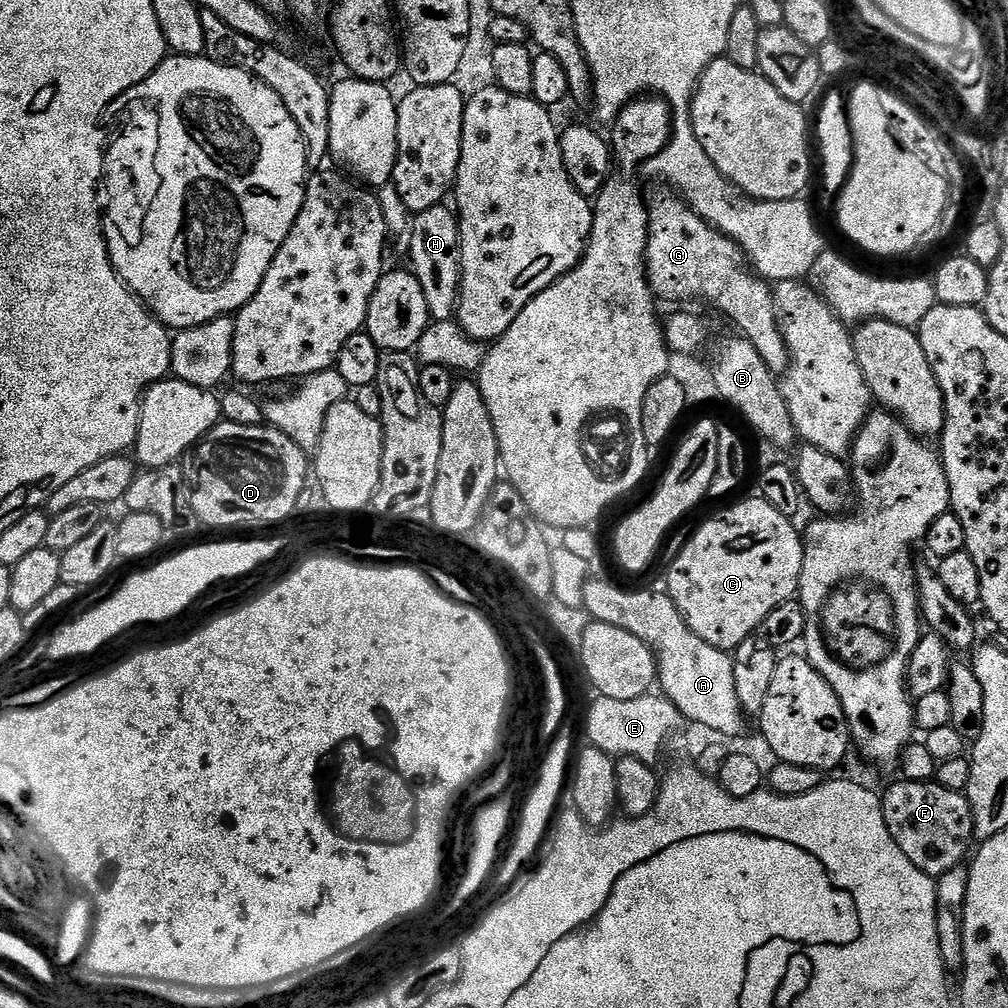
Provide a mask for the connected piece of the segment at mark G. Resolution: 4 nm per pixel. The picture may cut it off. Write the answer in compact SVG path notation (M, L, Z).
M667 194L668 196L656 196L652 201L648 200L646 204L648 215L648 245L646 246L646 254L644 255L644 263L646 265L646 271L648 273L648 285L652 288L653 297L664 300L701 300L704 304L709 304L712 308L717 308L730 323L736 327L735 331L739 335L743 336L745 340L750 342L750 346L754 346L754 350L758 350L758 354L762 354L762 362L766 362L766 366L771 372L777 374L783 374L788 369L788 347L784 342L784 333L782 331L781 321L778 319L778 313L776 311L776 303L772 297L774 288L769 281L761 280L755 272L752 271L742 249L731 240L728 236L724 236L716 228L704 221L693 208L689 208L679 196L675 194Z

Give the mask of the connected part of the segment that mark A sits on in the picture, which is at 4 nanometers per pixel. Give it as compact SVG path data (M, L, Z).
M589 579L584 585L583 611L588 611L593 621L598 624L609 624L618 626L634 638L638 638L654 654L656 659L656 674L658 677L659 691L679 710L685 721L693 720L712 732L717 732L717 737L736 736L744 728L746 713L744 707L738 702L738 696L734 690L734 662L729 653L723 652L721 648L710 646L710 642L702 642L698 634L686 626L682 614L674 606L674 602L668 597L667 591L660 592L627 592L616 584L607 584L604 580Z

